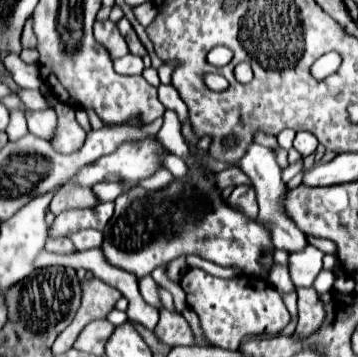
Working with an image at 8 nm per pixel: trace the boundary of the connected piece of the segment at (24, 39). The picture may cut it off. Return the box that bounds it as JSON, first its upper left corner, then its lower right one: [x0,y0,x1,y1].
[21,17,37,49]

